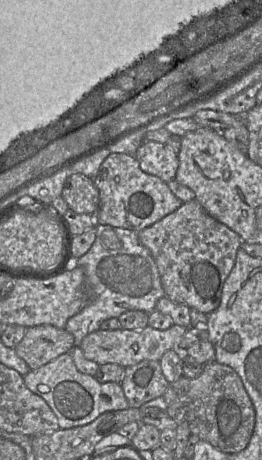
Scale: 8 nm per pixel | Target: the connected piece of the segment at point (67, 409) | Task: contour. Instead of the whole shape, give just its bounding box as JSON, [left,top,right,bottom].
[23,351,129,429]

